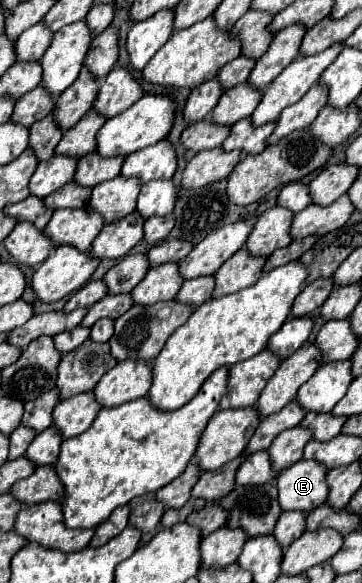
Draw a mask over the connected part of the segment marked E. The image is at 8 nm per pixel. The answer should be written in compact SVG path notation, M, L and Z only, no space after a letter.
M301 460L279 474L279 504L283 510L311 512L329 496L327 468L313 460Z

